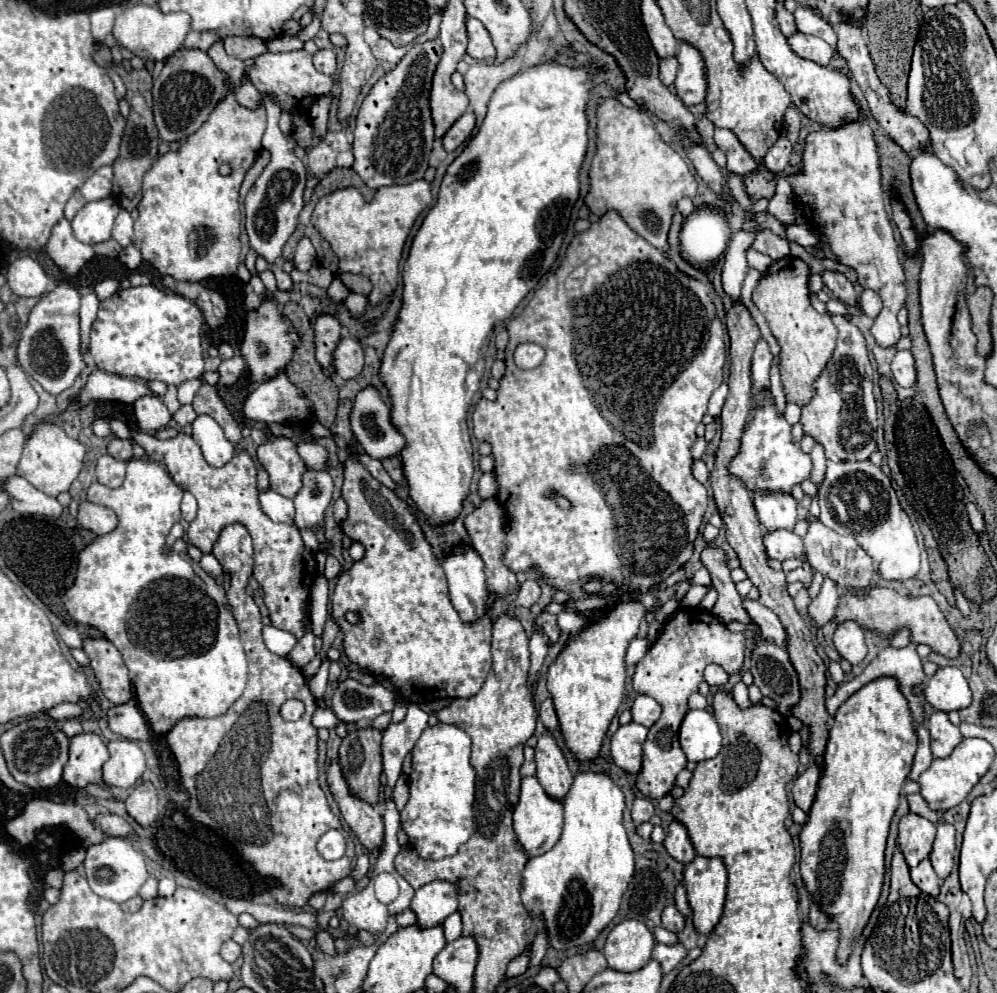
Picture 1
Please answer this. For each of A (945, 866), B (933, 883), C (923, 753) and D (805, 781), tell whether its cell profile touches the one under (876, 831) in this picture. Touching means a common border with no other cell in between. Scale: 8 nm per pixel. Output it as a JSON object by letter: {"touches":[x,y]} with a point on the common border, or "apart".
{"A":"apart","B":"apart","C":{"touches":[914,753]},"D":{"touches":[815,794]}}

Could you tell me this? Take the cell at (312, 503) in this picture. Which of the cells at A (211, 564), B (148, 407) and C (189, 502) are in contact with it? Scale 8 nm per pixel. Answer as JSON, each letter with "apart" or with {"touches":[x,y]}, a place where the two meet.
{"A":"apart","B":"apart","C":"apart"}

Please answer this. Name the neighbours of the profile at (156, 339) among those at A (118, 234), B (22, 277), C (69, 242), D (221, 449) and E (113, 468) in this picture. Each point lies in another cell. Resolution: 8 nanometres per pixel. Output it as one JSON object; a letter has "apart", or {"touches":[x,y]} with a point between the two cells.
{"A":"apart","B":"apart","C":"apart","D":"apart","E":"apart"}

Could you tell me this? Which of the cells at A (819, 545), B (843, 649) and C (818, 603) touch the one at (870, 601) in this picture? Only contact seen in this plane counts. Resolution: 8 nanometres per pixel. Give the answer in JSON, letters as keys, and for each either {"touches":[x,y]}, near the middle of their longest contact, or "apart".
{"A":{"touches":[860,591]},"B":{"touches":[853,621]},"C":{"touches":[836,606]}}

